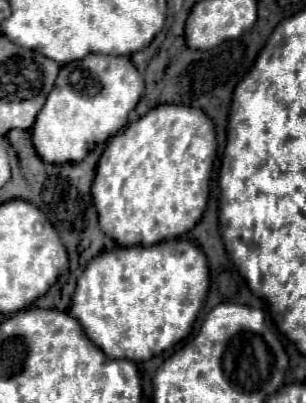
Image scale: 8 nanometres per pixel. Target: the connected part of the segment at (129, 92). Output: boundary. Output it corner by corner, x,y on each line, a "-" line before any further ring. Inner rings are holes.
90,54
84,60
64,64
54,90
50,92
44,108
36,116
32,126
32,142
38,156
50,164
66,164
66,162
80,162
86,154
96,146
112,138
128,124
128,114
136,108
140,96
144,94
144,78
130,62
128,56
106,56
106,54

